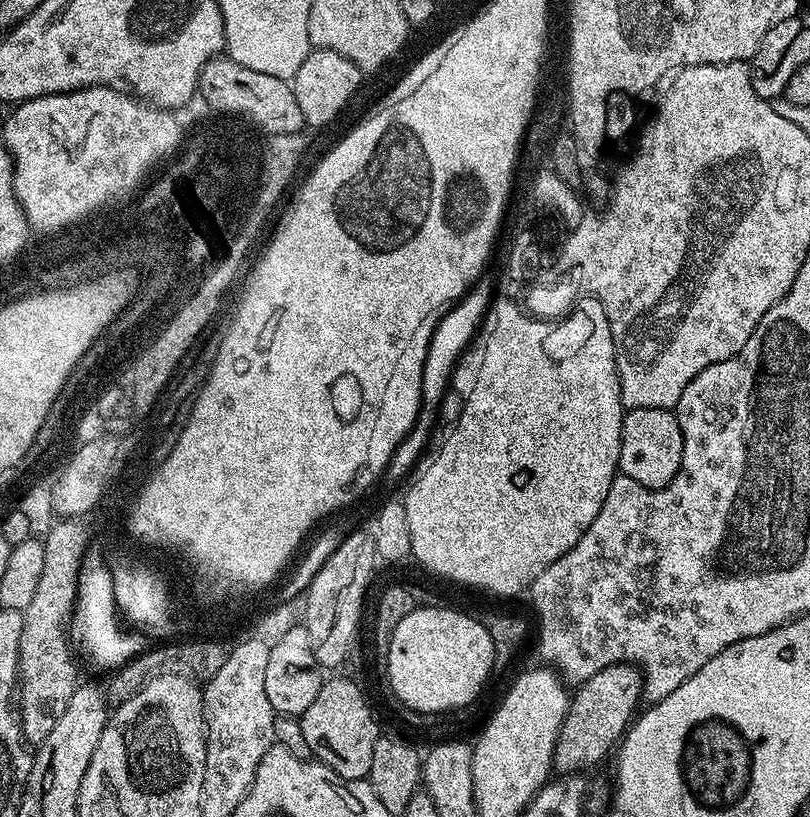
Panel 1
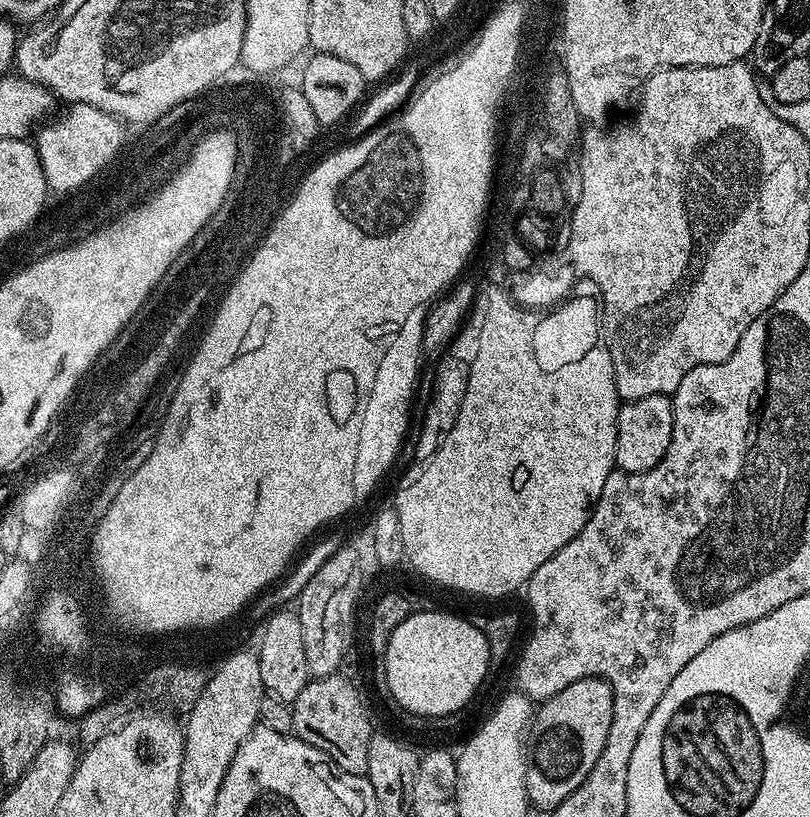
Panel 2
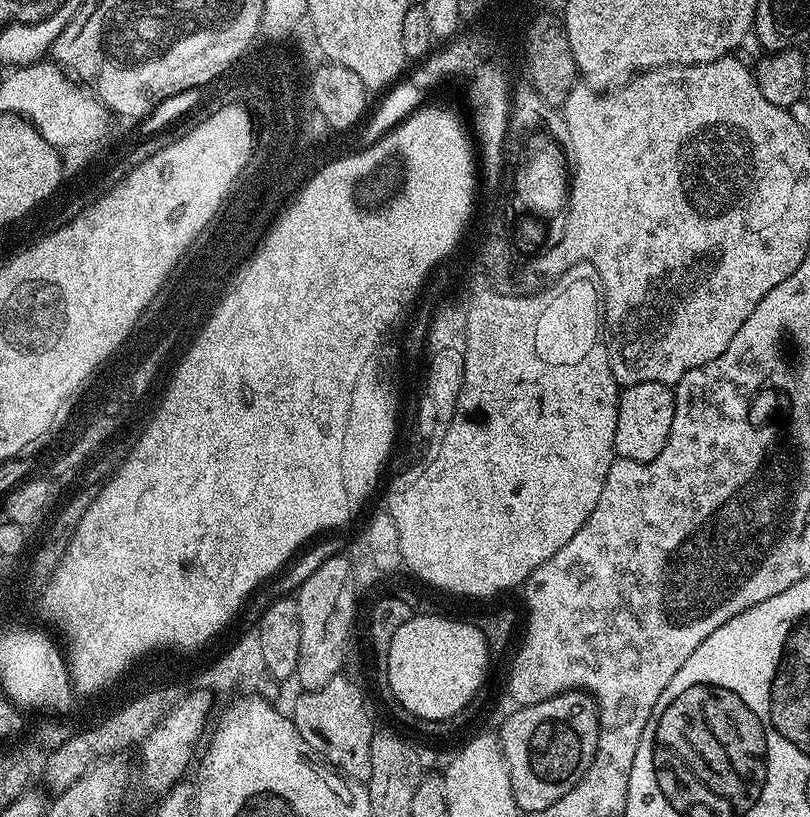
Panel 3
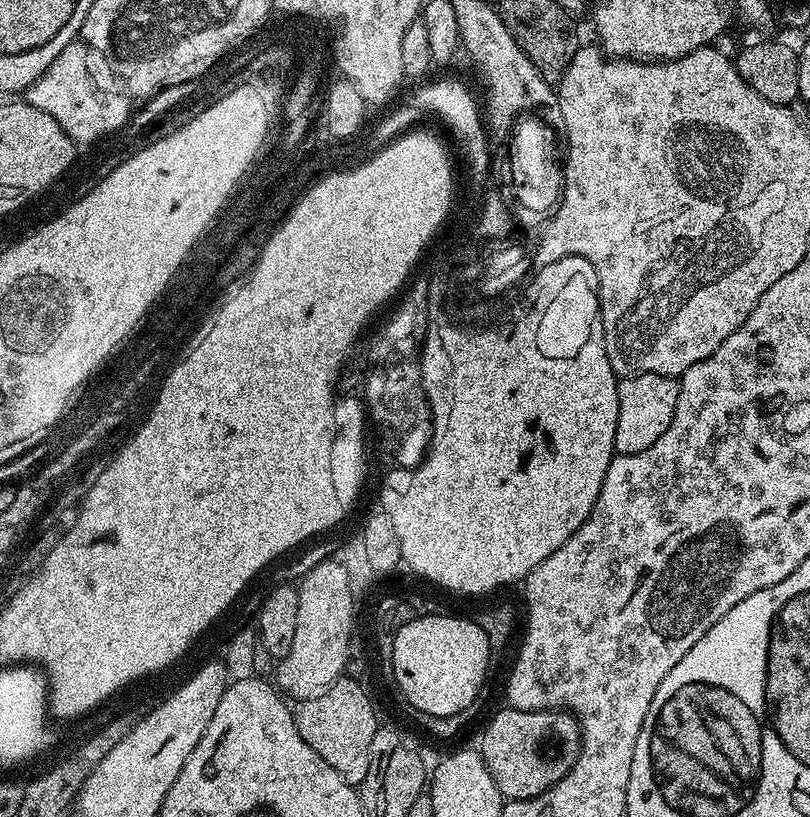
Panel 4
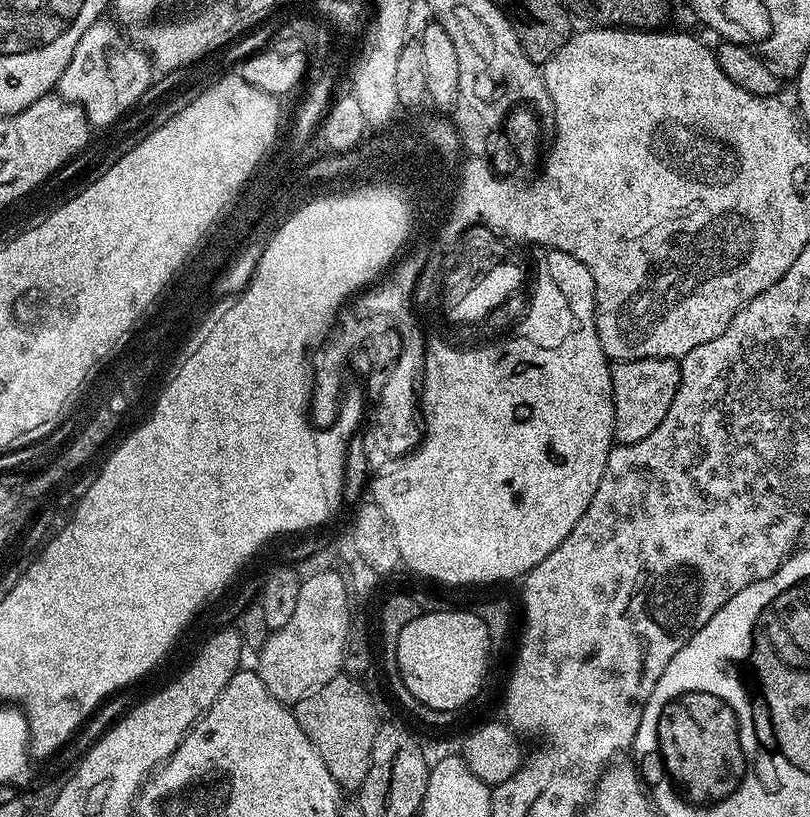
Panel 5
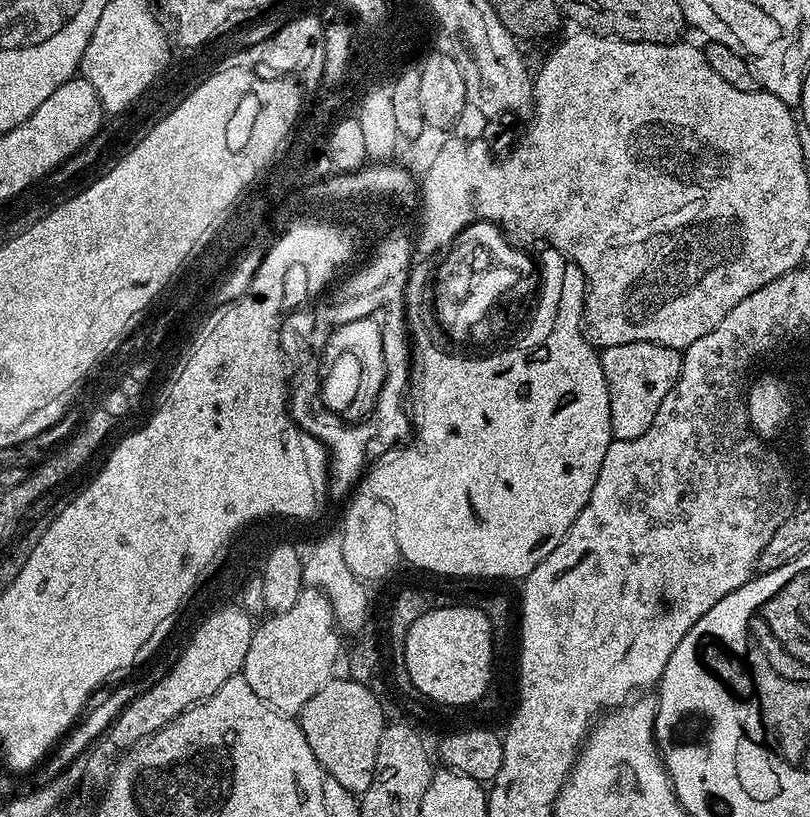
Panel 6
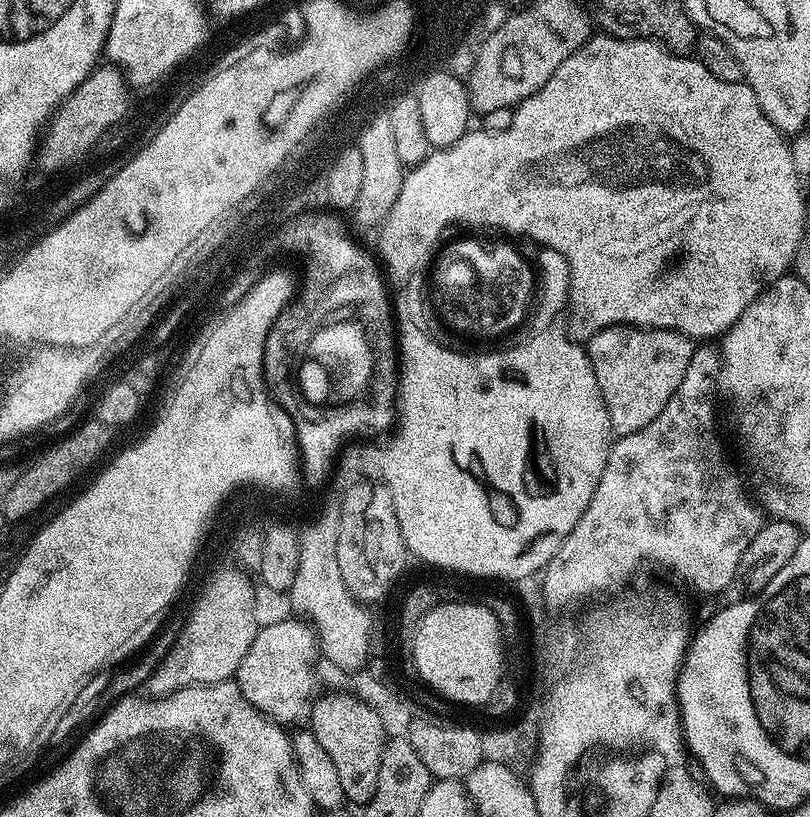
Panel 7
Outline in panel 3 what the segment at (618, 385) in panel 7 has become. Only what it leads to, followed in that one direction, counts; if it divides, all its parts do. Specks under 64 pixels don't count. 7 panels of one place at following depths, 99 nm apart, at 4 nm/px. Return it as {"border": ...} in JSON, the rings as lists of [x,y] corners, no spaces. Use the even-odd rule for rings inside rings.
{"border":[[[638,382],[627,385],[620,392],[618,422],[614,430],[614,446],[616,456],[622,460],[650,463],[658,454],[662,454],[662,446],[666,446],[666,438],[670,434],[670,426],[674,426],[674,406],[676,393],[662,382]]]}

